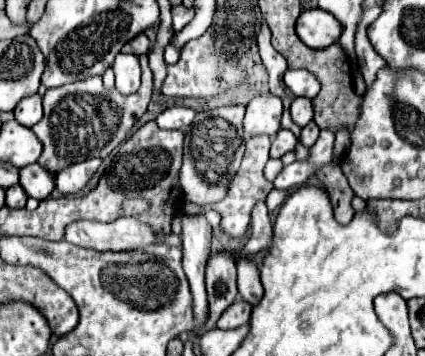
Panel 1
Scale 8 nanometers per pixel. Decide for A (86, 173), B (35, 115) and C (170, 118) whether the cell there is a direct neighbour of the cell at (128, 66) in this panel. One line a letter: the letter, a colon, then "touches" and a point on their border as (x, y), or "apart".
A: apart
B: apart
C: apart

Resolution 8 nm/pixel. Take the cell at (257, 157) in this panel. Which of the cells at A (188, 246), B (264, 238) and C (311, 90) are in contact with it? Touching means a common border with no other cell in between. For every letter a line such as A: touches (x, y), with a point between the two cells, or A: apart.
A: touches (192, 214)
B: touches (250, 215)
C: apart

